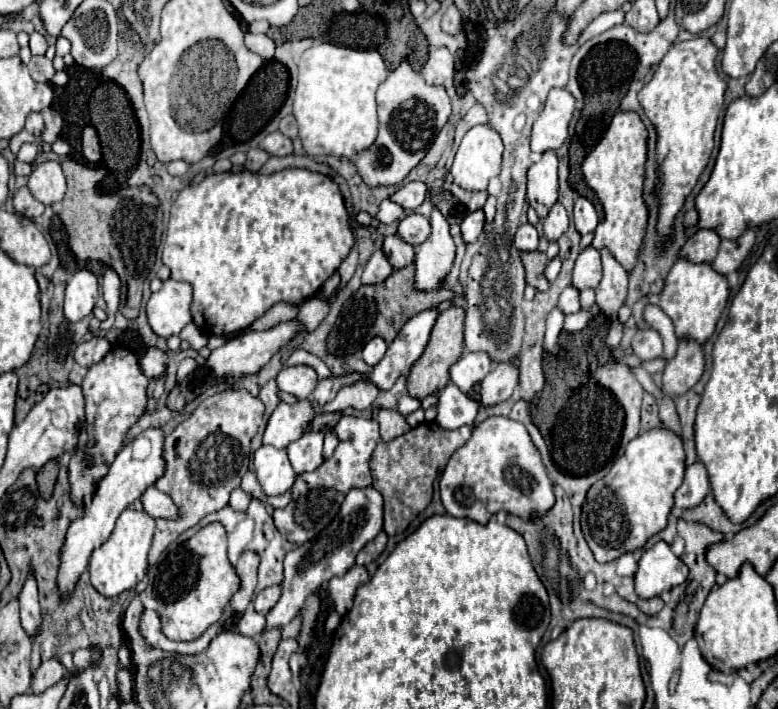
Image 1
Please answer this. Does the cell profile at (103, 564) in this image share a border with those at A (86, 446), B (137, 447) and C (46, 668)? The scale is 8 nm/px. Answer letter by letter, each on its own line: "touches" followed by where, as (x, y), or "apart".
A: apart
B: touches (108, 536)
C: apart

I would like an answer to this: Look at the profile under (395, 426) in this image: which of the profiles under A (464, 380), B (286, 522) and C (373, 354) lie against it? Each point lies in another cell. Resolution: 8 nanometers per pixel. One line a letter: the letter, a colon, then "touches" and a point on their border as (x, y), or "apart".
A: apart
B: touches (378, 424)
C: apart

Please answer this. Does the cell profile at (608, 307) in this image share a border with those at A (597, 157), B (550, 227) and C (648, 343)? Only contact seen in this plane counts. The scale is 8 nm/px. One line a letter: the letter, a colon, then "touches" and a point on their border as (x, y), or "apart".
A: touches (614, 258)
B: apart
C: apart

